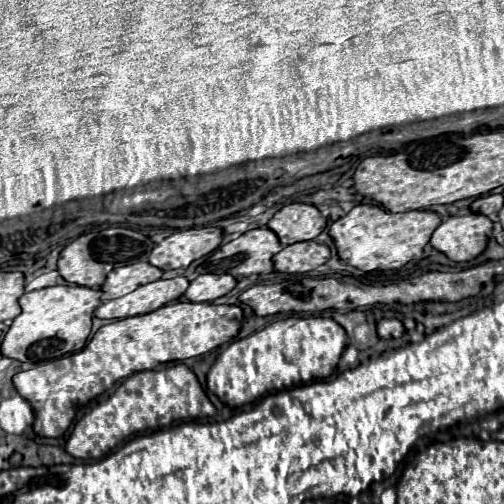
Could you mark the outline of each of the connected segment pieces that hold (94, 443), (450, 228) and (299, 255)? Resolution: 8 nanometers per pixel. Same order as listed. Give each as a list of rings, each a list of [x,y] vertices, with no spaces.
[[[179,363],[161,371],[139,371],[127,377],[127,381],[123,381],[105,403],[97,405],[75,423],[65,449],[73,457],[97,461],[135,433],[157,431],[169,427],[175,421],[211,417],[213,413],[213,403],[187,365]]]
[[[451,215],[435,229],[431,245],[449,259],[465,263],[485,251],[491,229],[493,223],[485,215]]]
[[[311,241],[311,243],[287,245],[273,259],[275,259],[275,269],[281,273],[309,273],[327,263],[329,257],[331,251],[327,245]]]

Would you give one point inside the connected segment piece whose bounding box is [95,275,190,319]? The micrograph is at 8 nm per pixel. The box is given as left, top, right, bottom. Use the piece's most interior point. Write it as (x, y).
(147, 298)

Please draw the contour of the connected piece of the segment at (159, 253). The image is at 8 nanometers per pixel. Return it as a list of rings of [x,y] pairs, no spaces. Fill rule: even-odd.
[[[193,227],[181,229],[153,247],[149,263],[167,269],[187,269],[195,259],[209,255],[221,245],[223,231],[219,227]]]

